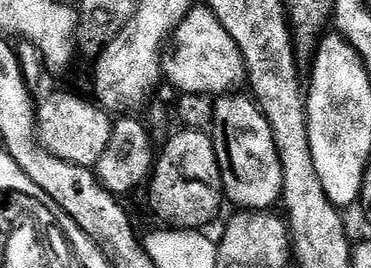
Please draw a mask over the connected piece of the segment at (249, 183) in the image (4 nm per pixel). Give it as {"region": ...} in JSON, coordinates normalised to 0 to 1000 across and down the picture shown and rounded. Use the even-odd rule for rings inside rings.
{"region":[[[647,351],[596,354],[571,396],[566,504],[582,545],[593,660],[604,668],[604,743],[617,765],[639,761],[647,784],[733,784],[757,757],[763,724],[763,634],[733,466],[687,369],[636,354]]]}

